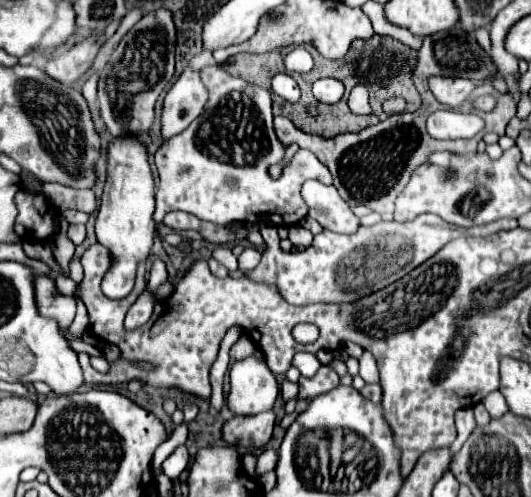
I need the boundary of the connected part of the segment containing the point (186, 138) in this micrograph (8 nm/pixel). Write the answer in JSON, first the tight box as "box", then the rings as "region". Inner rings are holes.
{"box":[155,62,331,226],"region":[[[219,62],[205,66],[201,78],[209,88],[209,102],[203,112],[187,130],[165,140],[155,152],[159,176],[155,222],[161,222],[171,210],[183,210],[219,226],[231,222],[293,226],[301,222],[307,216],[307,206],[299,194],[301,184],[309,178],[331,184],[331,172],[309,150],[297,150],[293,162],[283,166],[285,146],[273,130],[269,90],[253,86],[239,76],[231,76]],[[275,164],[281,166],[279,178],[269,174],[269,168]],[[227,178],[235,178],[239,186],[225,186]]]}

